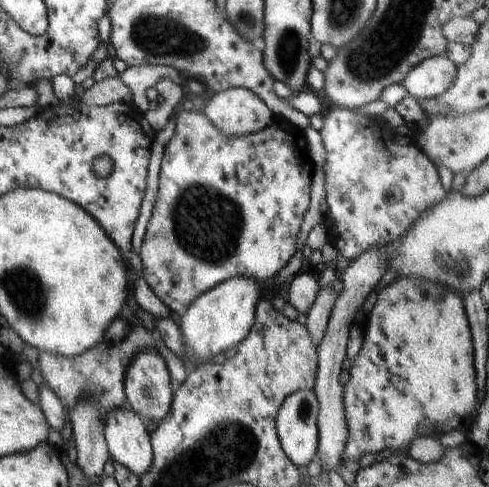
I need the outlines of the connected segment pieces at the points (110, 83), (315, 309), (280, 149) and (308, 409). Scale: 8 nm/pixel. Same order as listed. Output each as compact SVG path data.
M119 74L95 82L92 88L85 90L80 96L80 103L90 105L109 105L112 103L132 103L134 96L130 88L120 80Z
M327 284L324 288L319 288L314 304L307 312L306 328L316 347L322 342L322 338L327 329L330 313L336 304L338 292Z
M180 109L175 117L175 124L174 134L164 149L156 203L146 227L139 256L142 262L142 278L146 280L150 290L171 312L176 312L182 317L193 300L217 284L238 277L251 281L274 278L292 260L292 256L296 254L296 244L298 244L296 239L300 232L300 226L302 226L304 214L310 206L310 184L312 184L314 168L312 160L310 160L304 131L292 126L283 117L276 117L270 126L266 126L264 130L256 132L256 134L248 134L248 136L226 136L202 112L196 112L194 109L190 112Z
M300 390L287 396L275 418L276 430L286 456L298 466L316 458L319 402L313 390Z

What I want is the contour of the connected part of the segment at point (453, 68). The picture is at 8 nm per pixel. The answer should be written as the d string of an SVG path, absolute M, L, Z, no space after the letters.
M446 55L432 56L415 66L402 81L402 86L416 100L437 98L454 84L458 67Z

